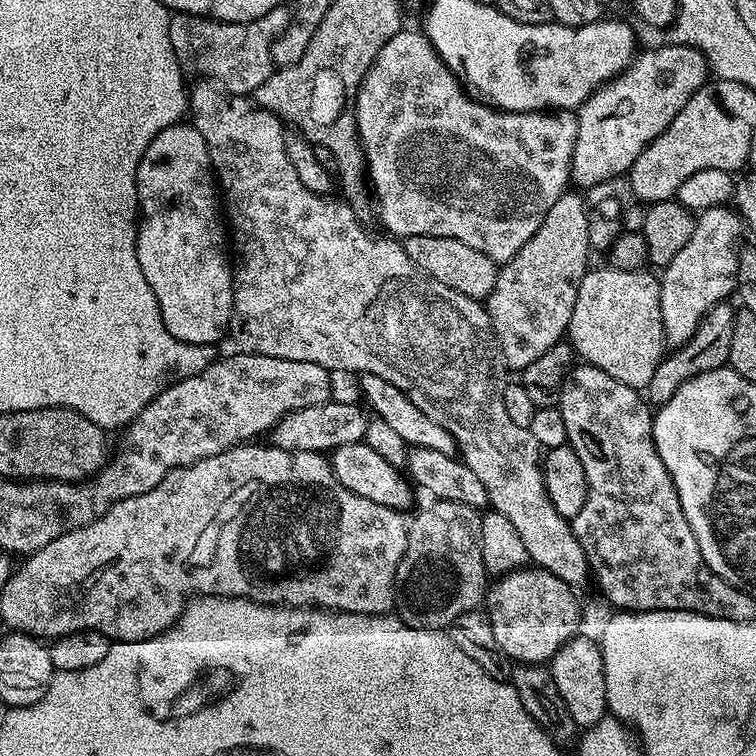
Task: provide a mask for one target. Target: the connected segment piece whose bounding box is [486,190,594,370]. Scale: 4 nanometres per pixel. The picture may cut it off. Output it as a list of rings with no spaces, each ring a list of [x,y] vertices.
[[[566,190],[560,195],[558,202],[550,206],[550,214],[542,218],[542,226],[538,226],[534,238],[530,238],[530,242],[526,242],[526,246],[522,246],[522,250],[518,250],[514,258],[503,261],[496,273],[494,290],[488,295],[486,307],[509,369],[522,370],[530,366],[530,362],[542,358],[542,354],[546,354],[550,346],[565,339],[570,314],[574,314],[576,286],[590,267],[588,247],[592,240],[594,241],[594,232],[590,227],[585,197],[579,191]]]

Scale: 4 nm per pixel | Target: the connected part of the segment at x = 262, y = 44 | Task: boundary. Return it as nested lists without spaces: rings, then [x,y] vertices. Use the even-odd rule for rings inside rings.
[[[288,6],[270,10],[262,14],[262,18],[254,18],[245,24],[178,12],[170,19],[170,42],[174,46],[174,54],[189,73],[197,72],[200,78],[211,78],[227,91],[238,96],[248,96],[256,93],[258,86],[270,78],[274,70],[272,47],[278,34],[286,30],[291,20],[292,9]]]

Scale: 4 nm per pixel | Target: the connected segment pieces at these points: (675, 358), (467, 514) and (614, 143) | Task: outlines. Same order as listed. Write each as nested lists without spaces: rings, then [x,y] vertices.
[[[728,302],[715,304],[706,314],[706,318],[702,318],[698,330],[694,330],[694,334],[688,341],[673,347],[665,355],[658,370],[654,370],[654,378],[650,378],[646,389],[646,400],[649,405],[659,406],[670,402],[670,398],[674,398],[674,393],[682,386],[686,386],[686,382],[690,382],[690,378],[694,378],[698,374],[706,374],[715,368],[725,367],[728,364],[730,342],[734,339],[734,322],[737,314],[737,309],[731,308],[730,305],[731,303]]]
[[[433,499],[432,504],[428,504],[416,517],[411,517],[408,526],[408,541],[406,542],[406,554],[402,554],[402,562],[396,571],[396,603],[395,611],[401,620],[406,621],[410,626],[415,628],[439,628],[447,629],[454,622],[454,618],[458,618],[467,612],[477,611],[485,603],[486,593],[490,587],[490,577],[484,569],[482,554],[482,515],[477,509],[466,506],[462,502],[450,502],[449,500]]]
[[[664,44],[660,49],[641,51],[625,72],[597,88],[592,97],[580,105],[571,183],[577,189],[587,190],[598,182],[606,182],[606,178],[627,174],[638,154],[674,122],[674,114],[678,114],[709,79],[708,60],[697,48]]]

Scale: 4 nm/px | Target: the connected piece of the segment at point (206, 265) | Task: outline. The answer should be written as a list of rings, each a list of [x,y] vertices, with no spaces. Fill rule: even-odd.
[[[191,122],[170,125],[166,130],[162,130],[156,135],[154,142],[150,142],[150,146],[146,146],[146,154],[142,154],[140,165],[136,171],[136,193],[140,199],[136,230],[138,266],[142,266],[142,274],[146,274],[146,282],[150,282],[150,290],[154,294],[154,298],[158,298],[158,310],[162,314],[162,322],[166,322],[166,330],[170,330],[170,334],[174,334],[174,338],[178,338],[187,344],[215,345],[216,340],[223,338],[224,332],[226,336],[232,322],[232,303],[234,302],[232,274],[234,264],[230,259],[230,244],[226,239],[226,224],[222,219],[221,205],[218,203],[218,184],[214,179],[212,163],[206,150],[206,142],[202,142],[202,134],[198,134],[198,130]]]

